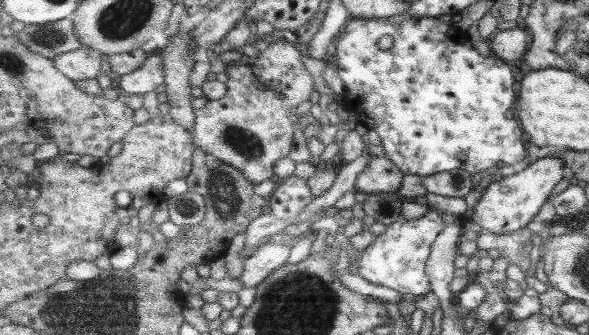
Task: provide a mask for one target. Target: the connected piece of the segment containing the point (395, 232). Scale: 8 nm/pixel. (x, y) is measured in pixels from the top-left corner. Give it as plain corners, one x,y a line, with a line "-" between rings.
430,210
427,216
416,220
401,219
387,228
368,250
361,254
359,274
372,284
394,288
402,295
423,296
433,291
428,261
431,259
436,241
448,229
438,210

